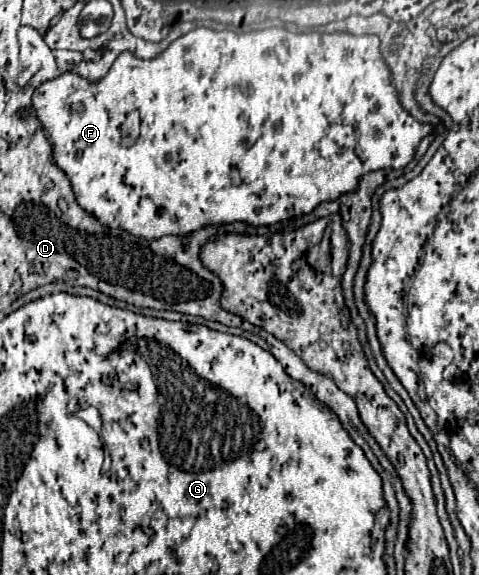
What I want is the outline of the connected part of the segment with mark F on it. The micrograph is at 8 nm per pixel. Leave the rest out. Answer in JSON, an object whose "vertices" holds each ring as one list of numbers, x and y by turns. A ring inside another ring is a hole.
{"vertices":[[197,27,197,29,191,29,189,33,181,35,179,39,175,39,163,53,159,53,155,59,151,61,145,61,145,59,137,59,133,53,125,51,121,53,115,63,111,65,111,69,107,71,107,75,99,81,99,83,93,83,89,79,83,79,81,75,75,75,75,73,63,73,61,77,53,79,53,81,45,81,41,87,35,89,33,93,33,109,35,109,35,115,39,119,39,123,43,125,43,129,47,131,47,137,51,141,51,161,57,163,57,167,67,175,67,179,71,181,71,187,73,187,73,193,75,193,75,199,77,203,87,211,91,213,93,217,97,217,105,227,109,229,123,229,135,237,141,237,141,239,147,239,147,241,155,241,155,239,161,239,165,235,177,235,177,237,187,237,189,233,193,231,199,231,207,225,225,225,225,223,235,223,235,221,241,221,241,223,247,223,247,225,253,225,253,227,269,227,269,225,275,225,279,221,289,221,293,217,301,217,305,213,311,213,319,203,325,203,325,201,335,201,339,199,341,195,345,193,351,193,351,191,357,191,357,185,359,185,359,179,371,171,379,171,379,169,403,169,411,163,411,159,415,157,415,149,419,147,419,141,427,135,431,135,435,131,433,125,429,123,419,123,411,113,407,113,403,109,403,105,399,103,399,97,397,97,397,91,391,83,391,71,389,71,389,65,385,63,385,59,381,57,381,51,379,51,379,37,377,35,351,35,351,33,291,33,287,31,285,27,269,27,269,29,259,29,259,31,249,31,249,33,233,33,233,31,213,31,213,29,207,29,207,27],[137,109,139,115,141,115,141,127,139,127,139,137,135,139,135,143,131,145,121,145,121,123,125,121,127,113]]}

